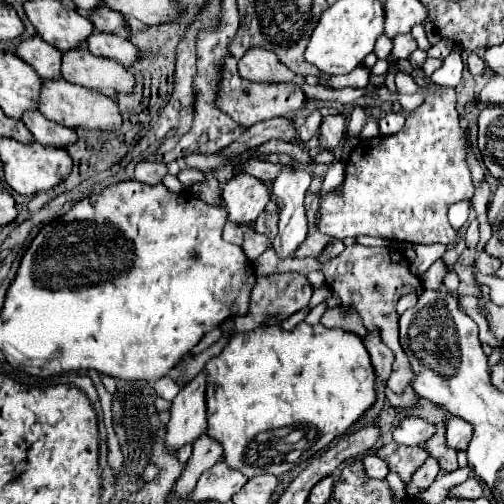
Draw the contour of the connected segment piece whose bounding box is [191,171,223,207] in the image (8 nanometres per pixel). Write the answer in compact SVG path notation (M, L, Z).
M209 171L209 173L205 173L205 175L207 175L207 181L199 183L199 185L193 185L191 191L193 191L195 195L199 195L205 203L211 203L211 205L215 205L215 207L223 207L223 199L215 199L215 197L221 193L219 181L213 179L213 171Z

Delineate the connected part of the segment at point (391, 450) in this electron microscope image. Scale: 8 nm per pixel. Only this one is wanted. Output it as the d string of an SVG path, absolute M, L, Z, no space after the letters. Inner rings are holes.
M397 443L383 445L377 455L389 465L389 471L397 473L403 483L409 483L417 467L429 457L423 447L405 447Z

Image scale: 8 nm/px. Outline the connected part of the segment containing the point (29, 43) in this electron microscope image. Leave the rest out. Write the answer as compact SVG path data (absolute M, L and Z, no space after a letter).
M39 35L21 41L21 45L17 47L17 55L25 63L29 63L43 79L61 77L59 71L61 71L63 53L59 53L55 47L51 47L47 41L43 41Z

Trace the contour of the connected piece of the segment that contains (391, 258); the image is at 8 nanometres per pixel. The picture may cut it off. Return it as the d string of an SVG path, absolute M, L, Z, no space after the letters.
M353 245L345 247L345 251L327 261L321 263L319 267L325 273L327 285L341 297L343 305L355 307L357 313L361 315L365 327L369 331L379 331L383 343L395 353L393 361L393 371L387 381L387 387L393 393L403 393L405 387L411 387L411 379L415 373L411 371L411 363L407 363L407 355L403 347L399 345L399 327L397 327L397 311L395 305L399 297L407 293L421 293L423 285L421 281L409 271L409 261L405 259L403 253L389 249L389 247L365 247L365 245Z

